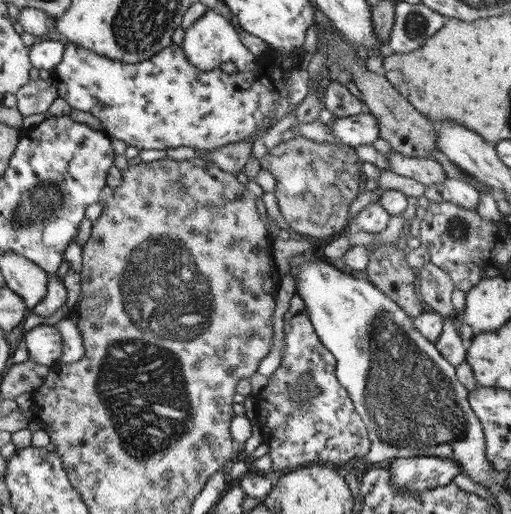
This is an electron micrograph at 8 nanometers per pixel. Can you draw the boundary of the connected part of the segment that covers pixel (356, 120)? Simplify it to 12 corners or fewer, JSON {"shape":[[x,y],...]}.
{"shape":[[371,113],[336,118],[326,127],[352,148],[379,137]]}

